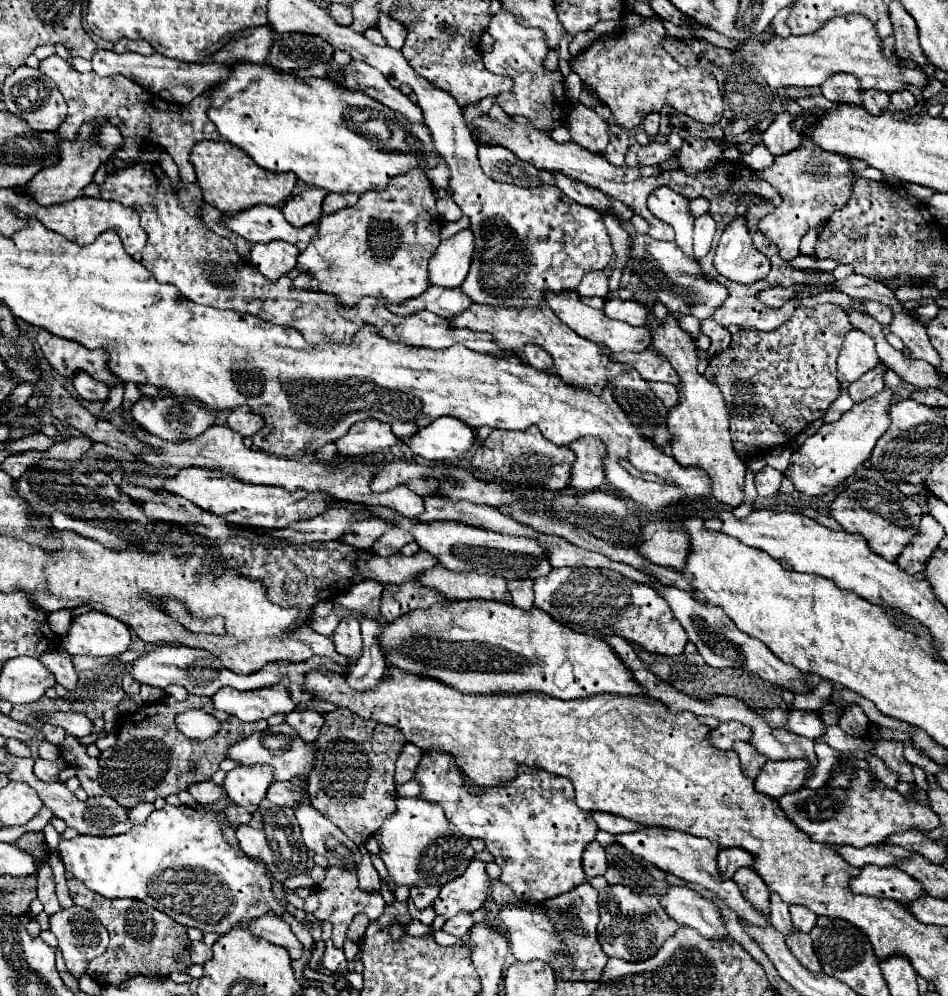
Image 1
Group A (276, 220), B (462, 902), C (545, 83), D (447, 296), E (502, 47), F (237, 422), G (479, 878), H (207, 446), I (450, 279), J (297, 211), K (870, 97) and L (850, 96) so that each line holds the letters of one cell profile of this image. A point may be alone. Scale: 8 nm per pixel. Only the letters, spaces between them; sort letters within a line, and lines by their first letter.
A
B G
C E
D
F
H
I
J
K
L

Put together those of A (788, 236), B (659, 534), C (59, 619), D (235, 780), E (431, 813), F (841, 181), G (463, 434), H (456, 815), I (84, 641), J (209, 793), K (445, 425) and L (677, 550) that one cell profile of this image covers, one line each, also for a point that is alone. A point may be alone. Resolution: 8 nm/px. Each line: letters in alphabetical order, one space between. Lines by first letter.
A F
B L
C
D
E
G K
H
I
J

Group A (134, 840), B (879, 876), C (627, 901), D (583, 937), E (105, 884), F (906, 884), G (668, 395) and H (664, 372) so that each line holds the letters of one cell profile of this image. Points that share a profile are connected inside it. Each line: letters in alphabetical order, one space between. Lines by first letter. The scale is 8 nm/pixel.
A E
B F
C
D
G
H

